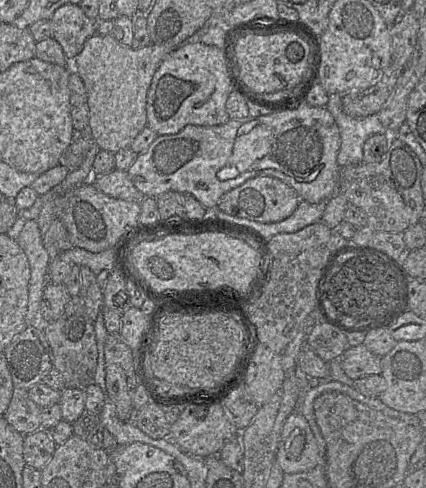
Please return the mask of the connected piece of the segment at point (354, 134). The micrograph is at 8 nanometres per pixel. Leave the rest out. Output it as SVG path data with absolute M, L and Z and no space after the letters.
M330 94L325 107L334 117L339 129L337 164L340 168L363 162L363 145L370 136L389 134L377 114L358 118L347 115L342 108L341 94Z

